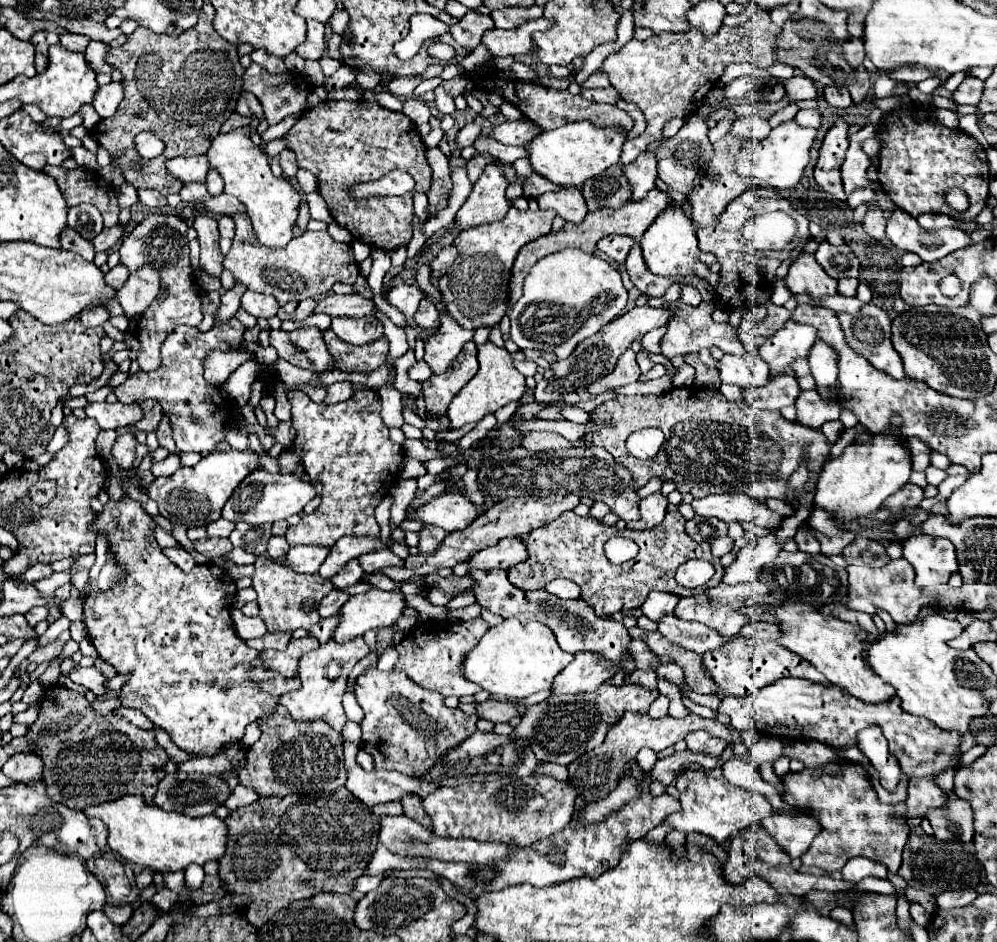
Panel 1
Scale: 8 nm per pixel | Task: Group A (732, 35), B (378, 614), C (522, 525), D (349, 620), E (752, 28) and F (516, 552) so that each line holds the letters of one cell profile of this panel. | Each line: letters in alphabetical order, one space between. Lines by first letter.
A E
B D
C
F

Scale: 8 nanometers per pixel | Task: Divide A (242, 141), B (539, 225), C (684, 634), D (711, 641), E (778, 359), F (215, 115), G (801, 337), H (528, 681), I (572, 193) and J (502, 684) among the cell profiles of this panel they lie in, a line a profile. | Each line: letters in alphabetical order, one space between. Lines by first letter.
A
B
C D
E G
F
H J
I

